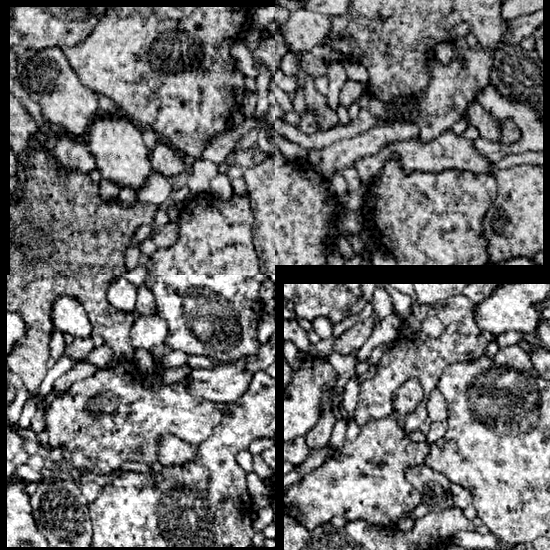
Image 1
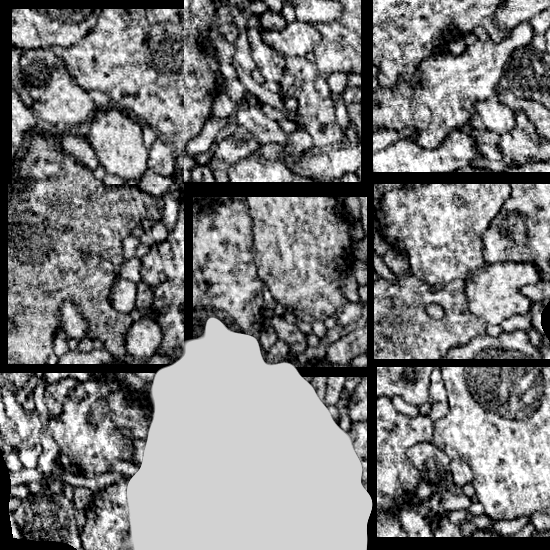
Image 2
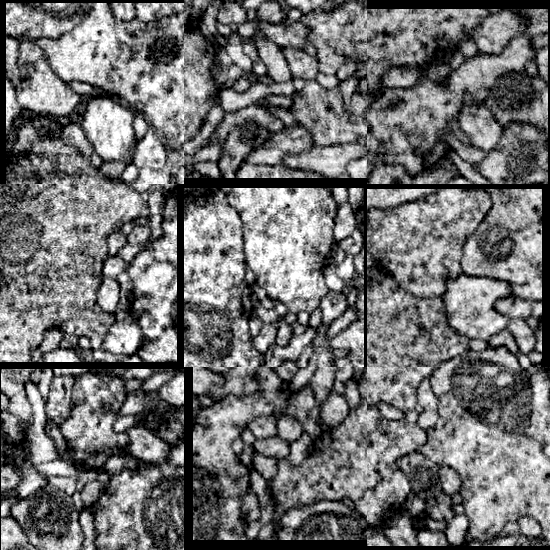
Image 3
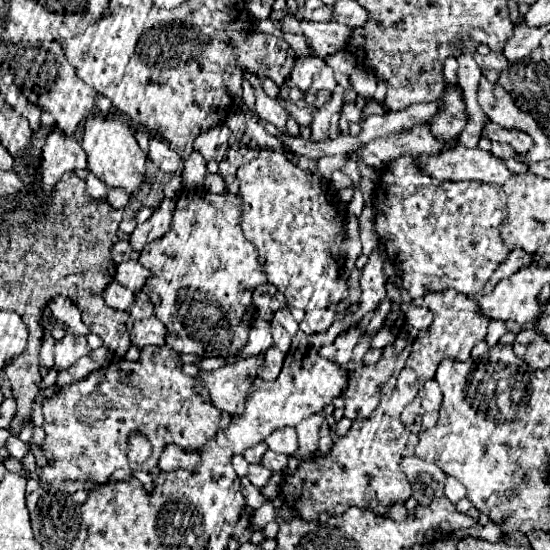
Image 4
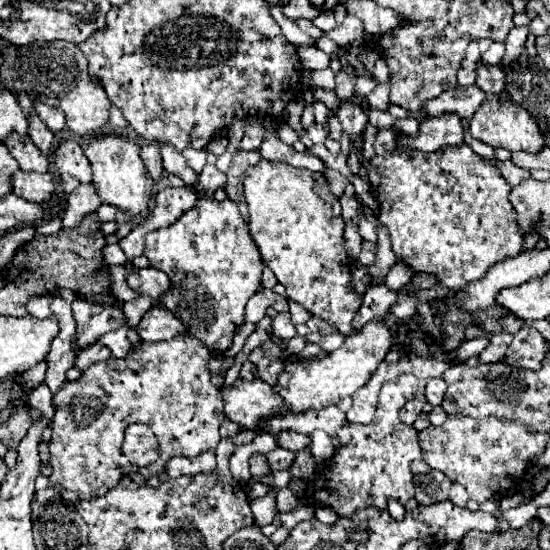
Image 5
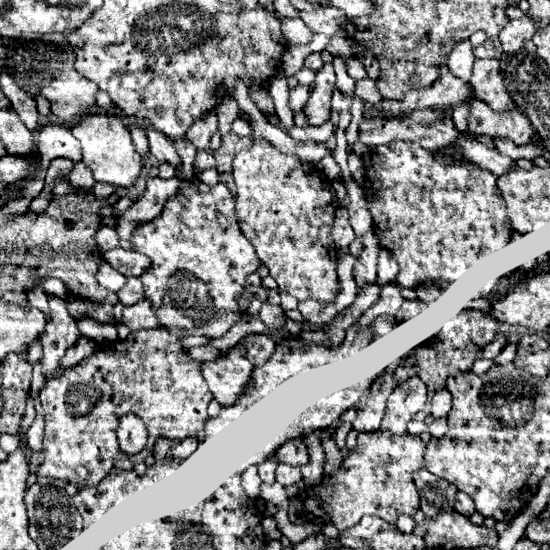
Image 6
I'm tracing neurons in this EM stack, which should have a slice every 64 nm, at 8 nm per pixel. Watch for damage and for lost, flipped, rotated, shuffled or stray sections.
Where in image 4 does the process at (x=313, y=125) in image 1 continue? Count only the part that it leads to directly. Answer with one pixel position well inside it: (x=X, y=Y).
(x=326, y=126)

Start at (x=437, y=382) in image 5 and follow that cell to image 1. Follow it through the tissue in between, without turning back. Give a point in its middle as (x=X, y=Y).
(x=438, y=411)

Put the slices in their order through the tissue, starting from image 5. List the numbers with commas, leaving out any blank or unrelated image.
5, 6, 4, 1, 2, 3

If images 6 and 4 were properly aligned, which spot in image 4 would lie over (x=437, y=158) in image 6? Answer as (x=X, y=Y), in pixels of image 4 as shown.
(x=445, y=169)

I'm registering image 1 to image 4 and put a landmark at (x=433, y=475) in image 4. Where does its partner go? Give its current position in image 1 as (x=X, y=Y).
(x=441, y=483)

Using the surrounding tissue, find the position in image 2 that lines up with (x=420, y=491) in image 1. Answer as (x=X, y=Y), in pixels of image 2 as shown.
(x=422, y=470)

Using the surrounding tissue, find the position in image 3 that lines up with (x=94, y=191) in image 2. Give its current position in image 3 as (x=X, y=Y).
(x=80, y=189)

